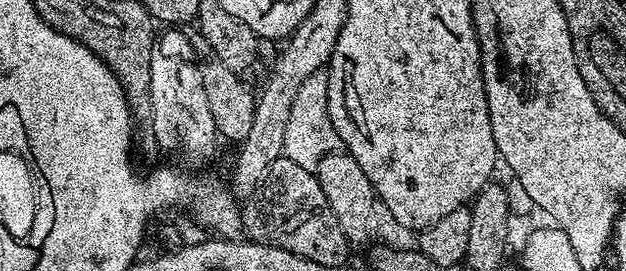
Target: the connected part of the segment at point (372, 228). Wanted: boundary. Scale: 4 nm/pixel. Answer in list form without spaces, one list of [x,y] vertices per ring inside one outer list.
[[[337,150],[324,156],[314,175],[322,186],[322,194],[326,194],[326,202],[330,202],[330,210],[334,210],[334,218],[338,218],[338,226],[342,226],[349,242],[353,245],[383,242],[388,246],[397,243],[395,240],[402,235],[400,223],[394,214],[390,214],[386,202],[382,202],[366,174],[362,174],[362,166],[358,166],[358,162],[354,162],[347,151]]]

